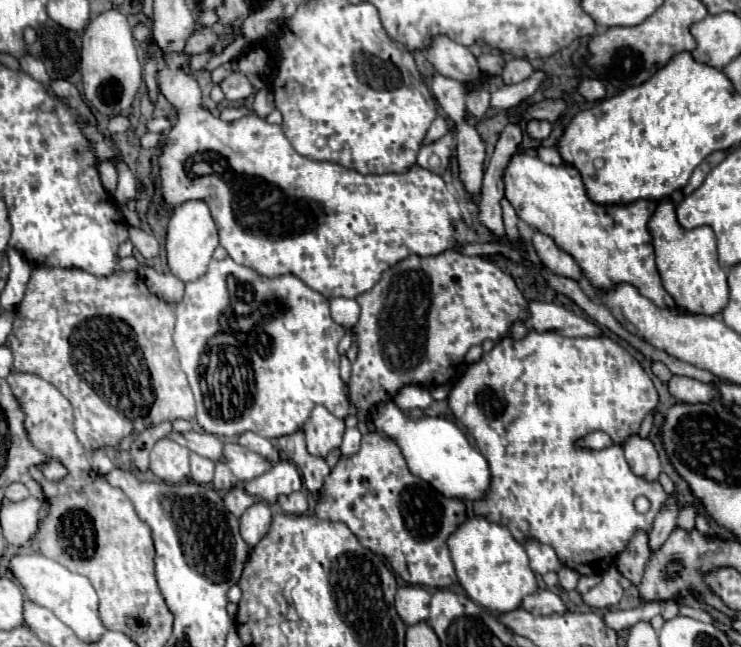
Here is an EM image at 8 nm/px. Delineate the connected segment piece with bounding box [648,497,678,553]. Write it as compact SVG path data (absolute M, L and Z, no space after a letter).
M668 497L666 507L662 509L662 513L656 517L652 533L650 533L650 551L656 553L656 549L660 549L660 545L664 545L664 541L668 539L668 535L672 533L672 529L676 527L676 517L678 517L678 503L676 497Z

